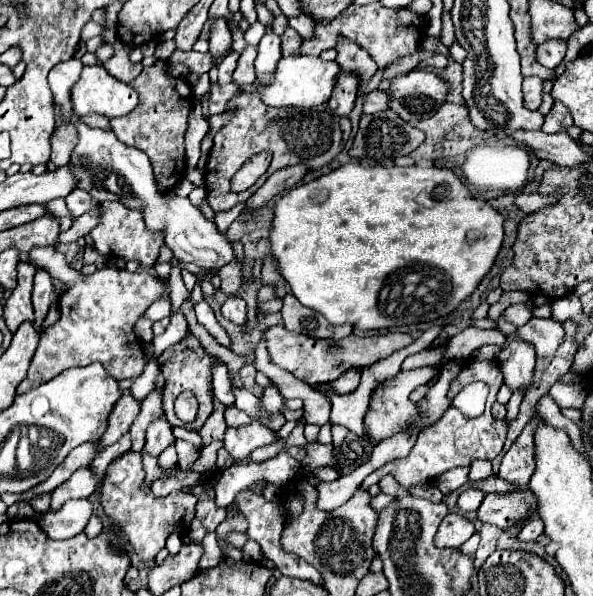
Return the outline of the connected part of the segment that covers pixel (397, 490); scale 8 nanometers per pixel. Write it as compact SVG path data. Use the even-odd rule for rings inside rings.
M391 474L383 476L383 478L379 480L378 486L381 492L385 492L385 494L389 494L389 496L393 496L393 498L401 498L401 496L407 496L407 494L409 494L409 492L397 482L397 478Z

